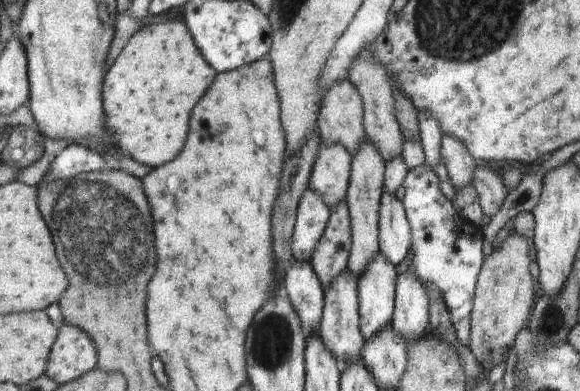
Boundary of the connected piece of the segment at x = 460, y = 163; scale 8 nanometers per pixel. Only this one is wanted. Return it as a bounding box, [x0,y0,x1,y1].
[440,135,478,189]

